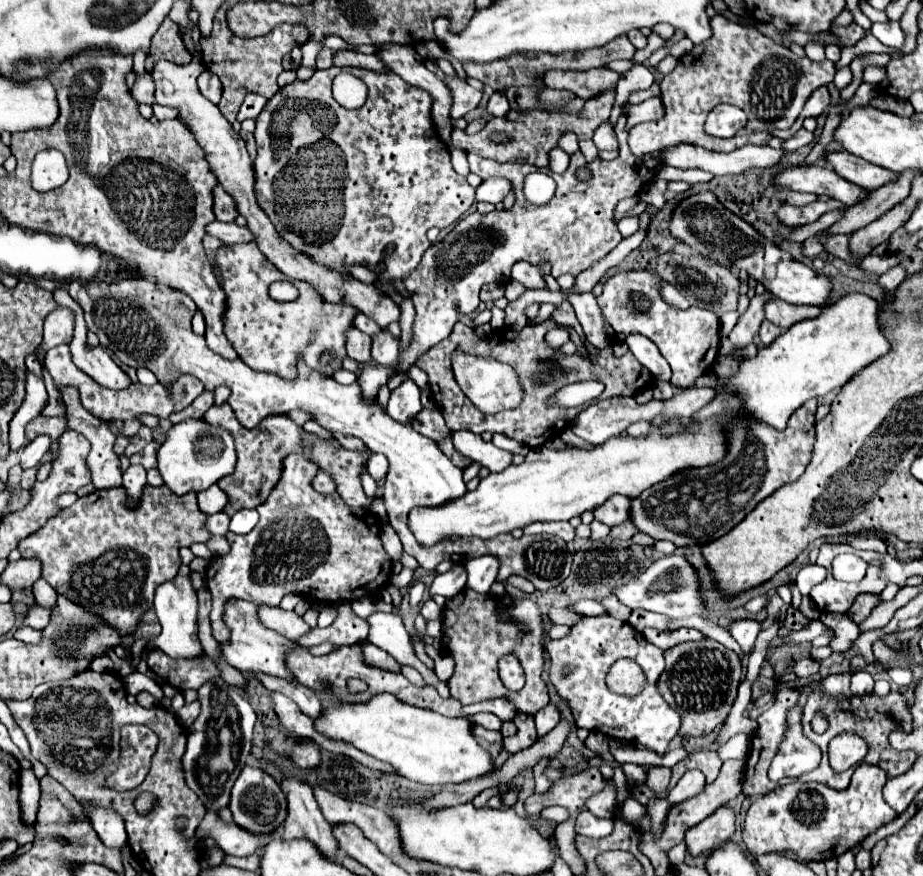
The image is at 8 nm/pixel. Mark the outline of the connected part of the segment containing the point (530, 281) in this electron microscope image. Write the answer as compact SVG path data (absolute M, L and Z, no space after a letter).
M518 261L512 267L512 279L520 281L526 289L542 289L544 287L544 279L538 267L526 263L526 261Z

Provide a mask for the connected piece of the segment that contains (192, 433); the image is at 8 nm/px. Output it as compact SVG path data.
M186 419L174 425L158 451L158 471L164 479L164 485L176 495L184 495L188 491L198 493L208 489L222 475L234 471L234 463L236 451L232 435L218 427L210 427L204 419Z

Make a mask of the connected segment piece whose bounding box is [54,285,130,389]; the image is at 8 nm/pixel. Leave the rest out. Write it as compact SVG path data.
M62 285L54 289L54 301L60 307L68 307L74 311L74 337L70 343L72 361L78 369L82 369L86 375L90 375L96 383L108 389L126 389L130 385L130 377L112 361L112 357L106 353L106 349L90 347L86 341L86 323L84 323L84 311L74 299L70 297L68 289Z

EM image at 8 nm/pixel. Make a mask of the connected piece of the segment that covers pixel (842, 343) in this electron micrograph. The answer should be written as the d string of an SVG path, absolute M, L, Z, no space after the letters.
M848 293L822 307L820 317L796 323L770 347L760 349L756 357L746 357L740 363L740 371L726 381L726 387L742 397L748 417L784 429L798 405L846 385L856 373L888 351L890 341L880 327L878 301L868 295Z

